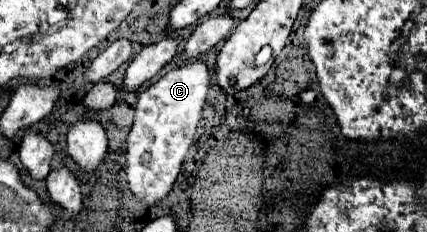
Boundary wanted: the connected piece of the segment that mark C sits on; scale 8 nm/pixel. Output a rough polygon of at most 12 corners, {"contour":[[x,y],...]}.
{"contour":[[196,58],[138,94],[126,180],[172,190],[210,88]]}

